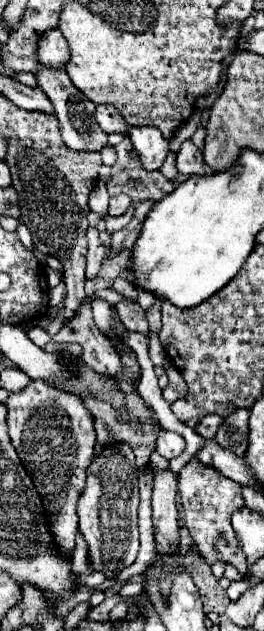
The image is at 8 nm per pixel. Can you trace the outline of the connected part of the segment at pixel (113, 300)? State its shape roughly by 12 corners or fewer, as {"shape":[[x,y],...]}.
{"shape":[[114,287],[97,291],[94,299],[106,299],[112,307],[120,301],[134,303]]}

